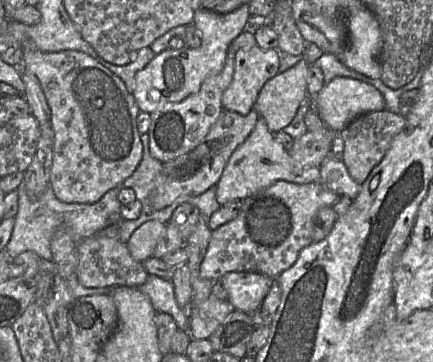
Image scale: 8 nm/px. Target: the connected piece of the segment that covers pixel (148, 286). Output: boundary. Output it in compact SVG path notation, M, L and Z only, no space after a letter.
M148 274L145 283L137 288L149 297L156 312L170 314L179 329L189 332L187 312L176 301L171 279L162 279L157 275Z

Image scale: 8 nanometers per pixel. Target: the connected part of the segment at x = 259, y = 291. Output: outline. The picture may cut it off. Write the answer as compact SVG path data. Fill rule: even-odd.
M233 271L219 279L235 309L257 314L273 279L253 271Z

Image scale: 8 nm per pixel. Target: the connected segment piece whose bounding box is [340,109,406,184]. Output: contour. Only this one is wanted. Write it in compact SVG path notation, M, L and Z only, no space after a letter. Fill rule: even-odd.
M386 109L362 114L350 122L341 132L344 142L343 162L355 182L362 184L371 170L382 160L393 138L404 128L405 114Z

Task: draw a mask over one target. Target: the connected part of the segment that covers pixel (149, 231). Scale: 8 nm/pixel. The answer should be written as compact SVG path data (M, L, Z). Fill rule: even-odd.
M158 220L147 221L140 225L126 242L131 256L138 262L144 262L153 256L160 237L165 232L166 224Z

